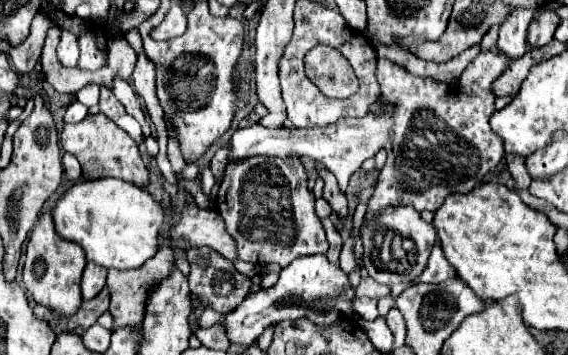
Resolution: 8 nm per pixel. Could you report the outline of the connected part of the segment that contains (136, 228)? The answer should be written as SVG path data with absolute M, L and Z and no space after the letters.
M99 178L79 182L69 188L53 210L55 230L71 242L83 246L87 260L103 268L135 270L157 254L165 210L147 190L119 180Z

